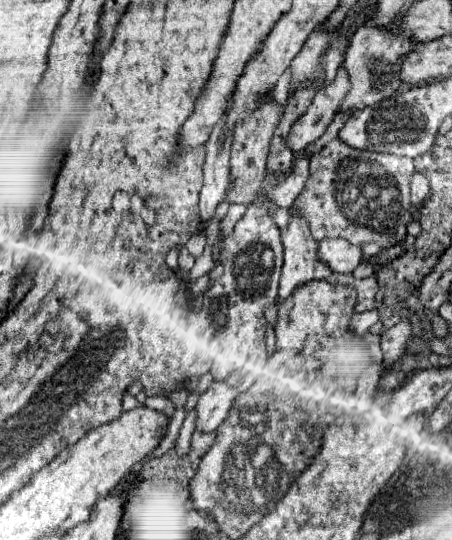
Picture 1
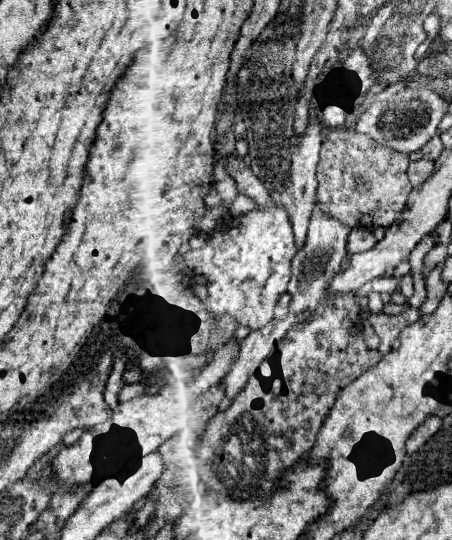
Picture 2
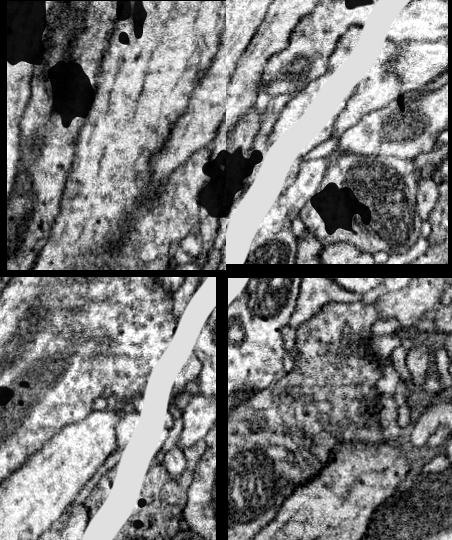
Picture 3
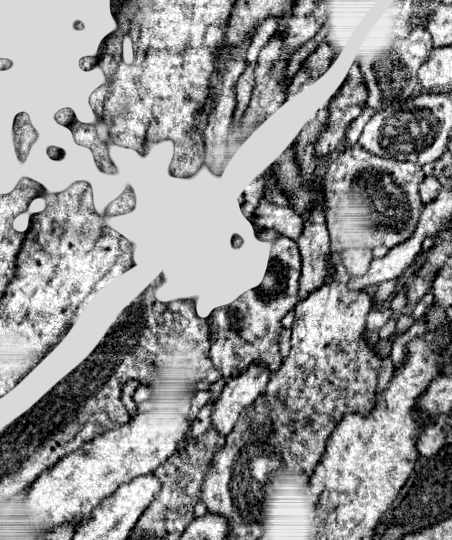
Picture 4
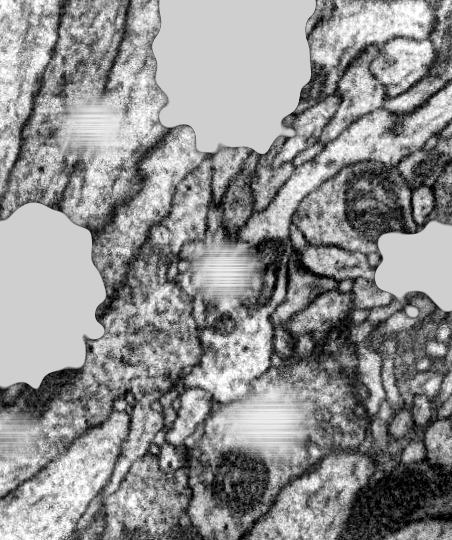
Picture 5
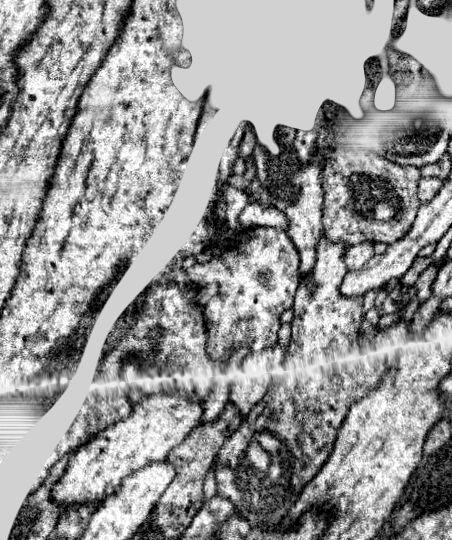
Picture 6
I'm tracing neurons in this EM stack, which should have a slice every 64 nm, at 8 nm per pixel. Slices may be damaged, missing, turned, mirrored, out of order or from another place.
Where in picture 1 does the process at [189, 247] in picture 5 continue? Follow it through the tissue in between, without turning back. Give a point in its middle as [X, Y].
[196, 246]

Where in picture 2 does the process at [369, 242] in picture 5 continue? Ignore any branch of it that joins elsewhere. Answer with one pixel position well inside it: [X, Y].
[360, 182]

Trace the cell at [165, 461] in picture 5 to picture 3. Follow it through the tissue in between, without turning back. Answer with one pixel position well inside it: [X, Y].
[174, 460]

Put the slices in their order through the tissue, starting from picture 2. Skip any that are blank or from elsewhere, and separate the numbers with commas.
2, 6, 4, 1, 3, 5

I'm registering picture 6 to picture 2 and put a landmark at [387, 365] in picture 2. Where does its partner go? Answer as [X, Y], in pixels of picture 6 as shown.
[397, 370]

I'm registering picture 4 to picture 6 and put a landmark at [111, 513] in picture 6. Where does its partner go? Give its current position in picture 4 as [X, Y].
[100, 517]

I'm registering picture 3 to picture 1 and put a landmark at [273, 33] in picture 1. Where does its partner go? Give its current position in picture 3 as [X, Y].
[264, 24]

